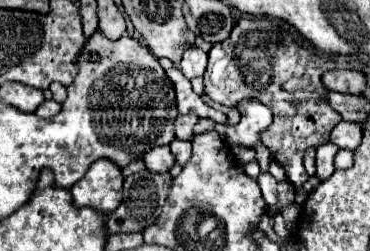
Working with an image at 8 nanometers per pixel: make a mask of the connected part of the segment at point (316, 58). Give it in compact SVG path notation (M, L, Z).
M241 19L229 39L215 43L209 51L209 65L203 75L205 93L215 103L227 107L237 107L239 101L247 99L257 99L267 105L273 111L273 123L261 141L285 169L289 181L301 187L309 177L303 167L305 151L325 145L329 133L341 121L341 115L325 101L327 89L321 83L321 75L329 69L333 69L331 59L313 47L305 49L299 45L291 25L273 19Z

